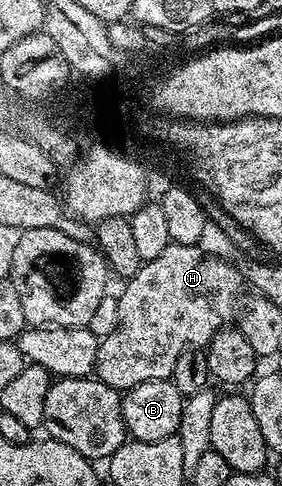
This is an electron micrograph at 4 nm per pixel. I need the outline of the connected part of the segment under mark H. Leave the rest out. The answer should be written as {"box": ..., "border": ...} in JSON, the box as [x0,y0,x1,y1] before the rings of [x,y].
{"box":[95,242,242,393],"border":[[[171,242],[166,249],[162,249],[162,253],[158,253],[158,257],[141,262],[138,273],[130,276],[125,282],[128,284],[124,292],[119,292],[118,325],[114,325],[114,333],[100,339],[95,378],[121,393],[127,393],[146,381],[171,379],[172,370],[181,353],[189,348],[207,348],[214,333],[218,333],[231,320],[228,318],[232,310],[234,315],[237,310],[236,300],[242,295],[237,288],[235,262],[228,262],[219,254],[211,255],[202,248],[200,245]]]}

